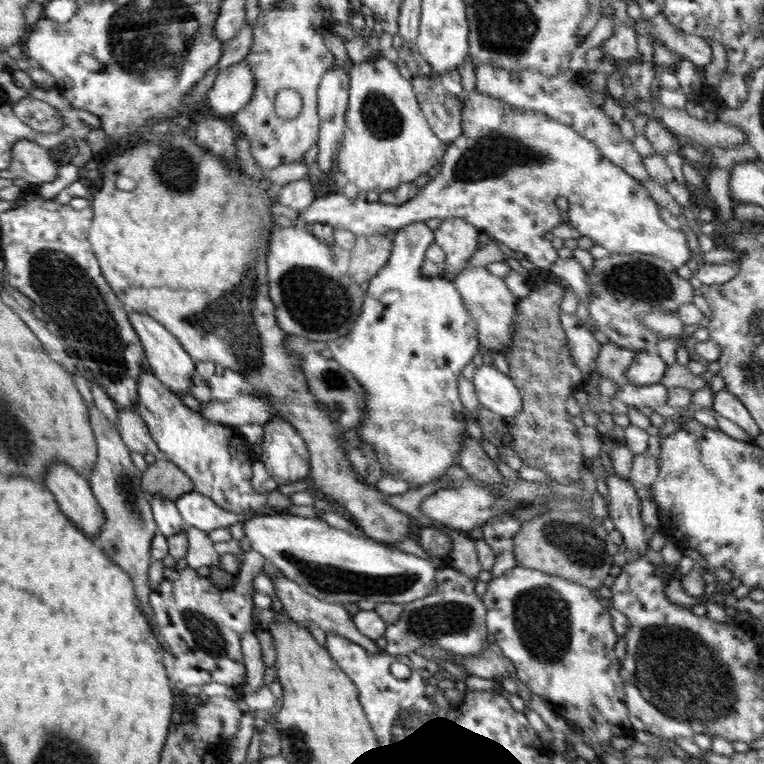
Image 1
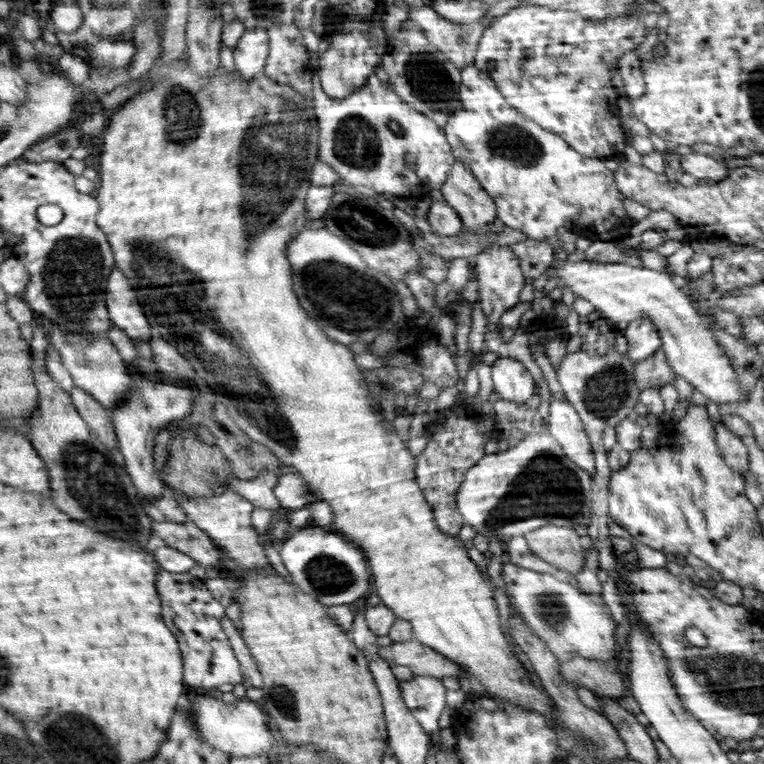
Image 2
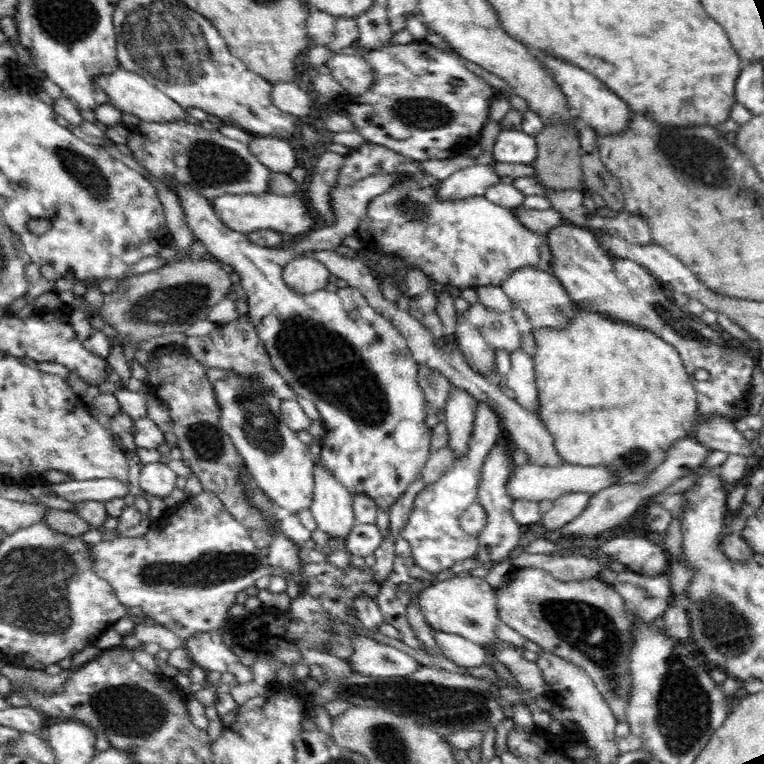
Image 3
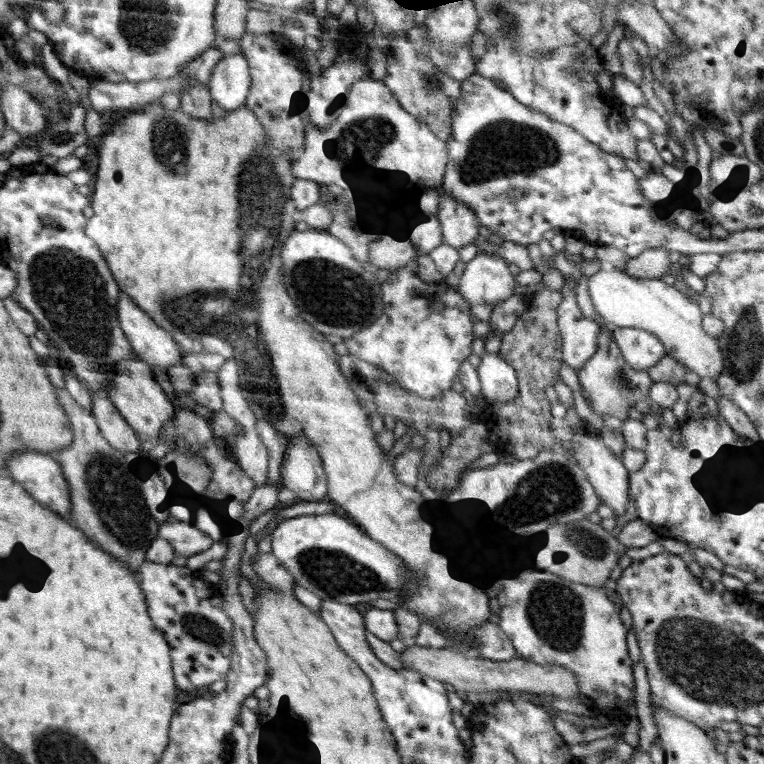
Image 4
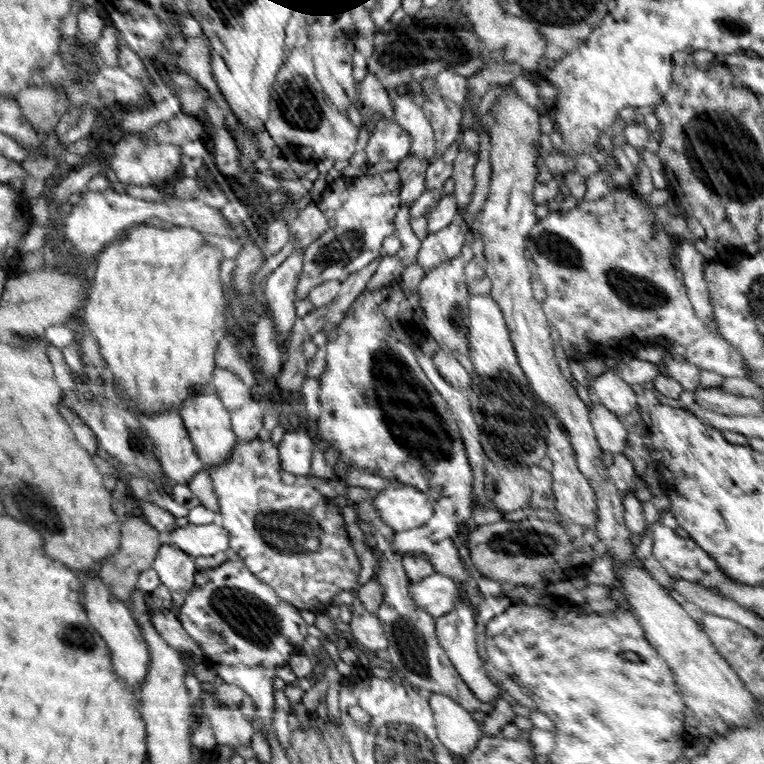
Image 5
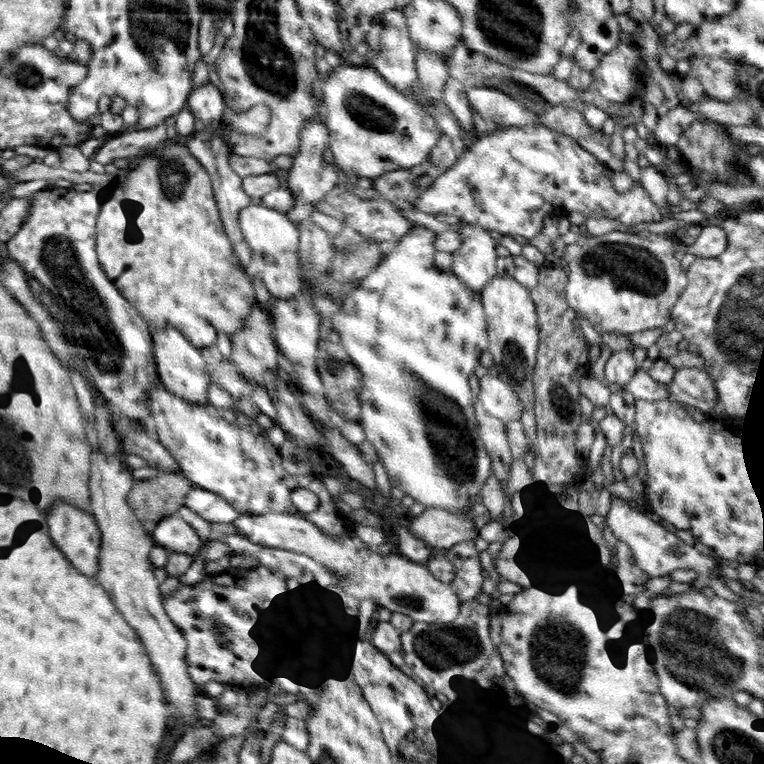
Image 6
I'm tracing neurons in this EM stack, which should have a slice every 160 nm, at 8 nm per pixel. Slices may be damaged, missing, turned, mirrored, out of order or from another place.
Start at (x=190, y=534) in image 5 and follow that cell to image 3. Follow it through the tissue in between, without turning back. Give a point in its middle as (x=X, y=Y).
(x=472, y=181)

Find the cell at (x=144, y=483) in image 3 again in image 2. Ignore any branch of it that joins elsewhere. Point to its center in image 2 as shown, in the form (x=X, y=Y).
(x=643, y=342)

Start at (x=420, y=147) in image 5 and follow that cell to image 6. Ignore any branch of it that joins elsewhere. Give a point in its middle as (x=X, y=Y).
(x=397, y=64)

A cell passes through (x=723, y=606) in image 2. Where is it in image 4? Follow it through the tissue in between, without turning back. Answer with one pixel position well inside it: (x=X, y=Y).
(x=711, y=660)

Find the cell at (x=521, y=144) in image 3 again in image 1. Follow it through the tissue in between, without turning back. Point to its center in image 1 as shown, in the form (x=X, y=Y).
(x=166, y=513)

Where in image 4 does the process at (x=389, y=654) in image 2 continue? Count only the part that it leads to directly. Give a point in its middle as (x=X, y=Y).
(x=469, y=674)

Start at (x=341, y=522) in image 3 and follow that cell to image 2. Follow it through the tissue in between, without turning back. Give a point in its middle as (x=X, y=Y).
(x=474, y=206)

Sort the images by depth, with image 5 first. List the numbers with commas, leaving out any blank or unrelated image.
5, 3, 6, 1, 4, 2

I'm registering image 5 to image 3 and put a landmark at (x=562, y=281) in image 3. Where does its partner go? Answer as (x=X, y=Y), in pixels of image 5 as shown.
(x=173, y=415)

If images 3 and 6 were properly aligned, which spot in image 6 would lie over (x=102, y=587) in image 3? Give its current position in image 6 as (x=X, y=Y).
(x=701, y=289)

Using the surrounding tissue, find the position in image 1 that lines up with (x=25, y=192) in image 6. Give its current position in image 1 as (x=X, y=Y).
(x=13, y=214)

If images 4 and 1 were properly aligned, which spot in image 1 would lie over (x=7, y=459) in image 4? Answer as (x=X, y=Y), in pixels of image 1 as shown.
(x=22, y=449)

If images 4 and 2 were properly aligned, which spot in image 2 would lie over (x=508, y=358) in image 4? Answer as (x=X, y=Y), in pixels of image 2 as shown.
(x=517, y=358)

